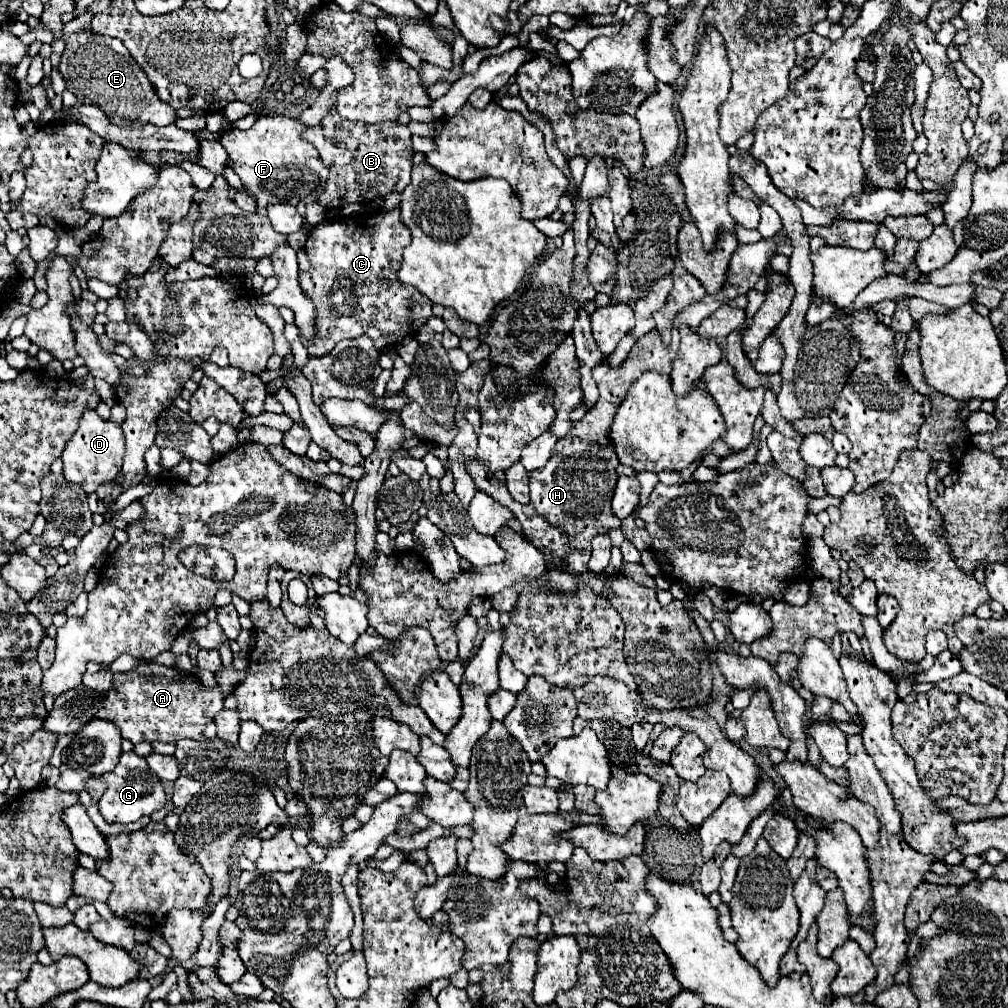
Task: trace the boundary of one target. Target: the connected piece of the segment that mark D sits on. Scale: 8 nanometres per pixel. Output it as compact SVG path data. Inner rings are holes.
M87 410L62 453L64 477L66 481L80 485L86 493L94 493L102 483L114 481L114 477L122 469L124 454L125 440L121 425L114 421L104 421L102 417L98 417L96 410Z

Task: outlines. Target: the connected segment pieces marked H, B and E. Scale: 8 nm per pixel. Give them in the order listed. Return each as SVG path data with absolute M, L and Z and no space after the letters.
M652 329L652 333L636 341L620 367L610 367L606 359L596 365L592 375L600 393L598 401L588 409L586 417L574 423L572 431L556 443L546 467L530 471L530 503L538 515L546 517L548 523L554 523L558 529L562 529L562 533L568 535L570 551L564 559L564 567L570 575L580 575L586 571L586 563L590 559L590 539L594 535L608 533L612 527L620 527L620 521L614 517L614 513L610 513L610 497L618 481L616 465L620 463L610 441L614 413L624 401L630 385L634 385L642 373L658 371L662 375L670 375L674 357L676 345L664 347L658 331Z
M336 111L326 115L316 127L308 127L302 133L318 151L324 165L330 169L326 179L326 189L318 203L324 209L340 207L344 203L368 203L378 195L388 195L392 191L404 191L410 183L412 171L412 147L410 131L406 125L396 121L368 125L362 121L346 121Z
M90 31L72 33L66 41L58 71L66 81L66 89L74 93L82 105L98 105L116 125L170 125L176 119L176 111L160 101L146 73L118 39Z

